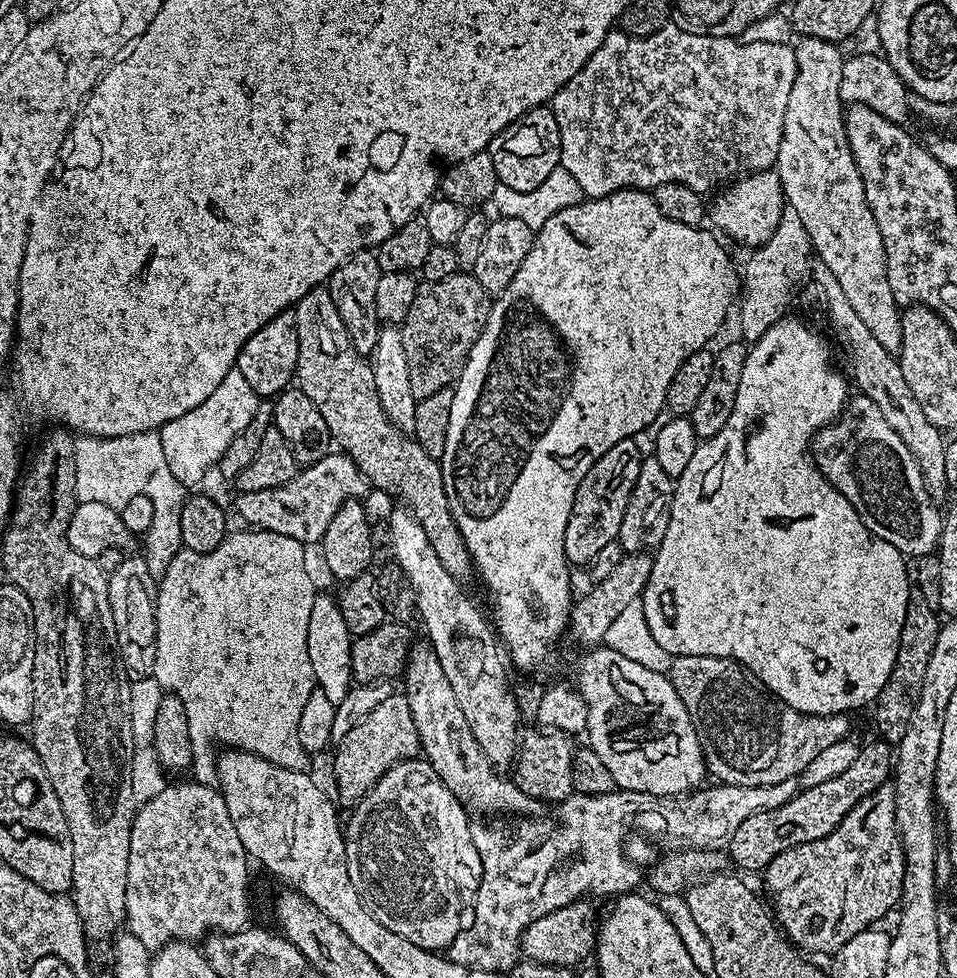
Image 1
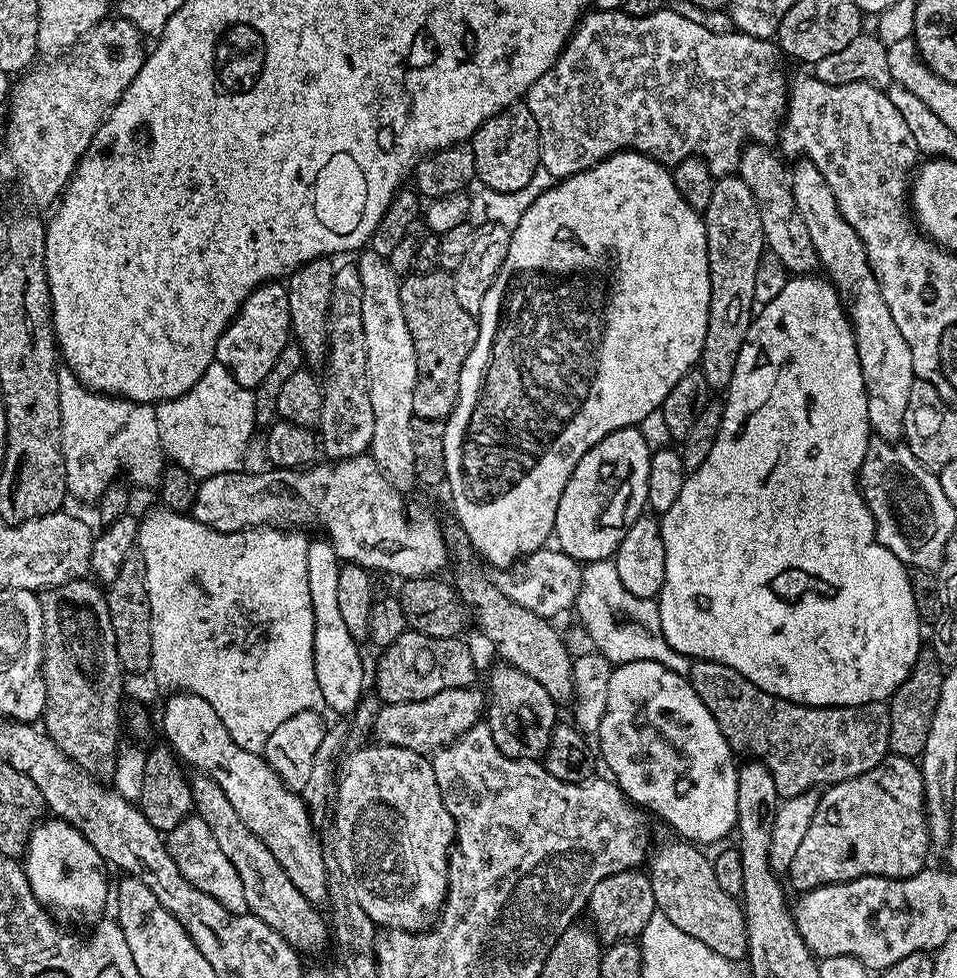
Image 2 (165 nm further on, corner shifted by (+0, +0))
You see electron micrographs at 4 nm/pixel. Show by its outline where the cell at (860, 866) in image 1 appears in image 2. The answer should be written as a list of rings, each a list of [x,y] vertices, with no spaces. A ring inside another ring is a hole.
[[[889,754],[884,757],[881,764],[874,766],[874,770],[866,770],[866,774],[858,774],[846,782],[838,782],[823,789],[820,805],[810,822],[810,830],[806,830],[806,838],[802,838],[802,842],[794,854],[794,862],[790,862],[786,876],[787,879],[792,879],[793,886],[797,888],[796,892],[800,894],[812,891],[816,887],[823,886],[823,884],[846,883],[847,880],[858,879],[863,876],[888,876],[890,879],[906,879],[907,876],[916,875],[926,868],[929,863],[927,862],[928,848],[930,849],[930,841],[928,827],[926,826],[926,814],[924,813],[924,787],[922,786],[920,765],[915,759]]]

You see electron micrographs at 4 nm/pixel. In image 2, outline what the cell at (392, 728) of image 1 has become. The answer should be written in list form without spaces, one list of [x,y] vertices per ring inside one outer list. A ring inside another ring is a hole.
[[[479,687],[460,689],[444,689],[441,693],[434,694],[424,701],[402,702],[401,704],[384,704],[376,719],[374,736],[381,744],[393,744],[399,748],[409,748],[421,754],[431,754],[438,748],[456,740],[466,730],[470,730],[475,724],[481,723],[482,713],[486,708],[486,696],[479,692]]]

